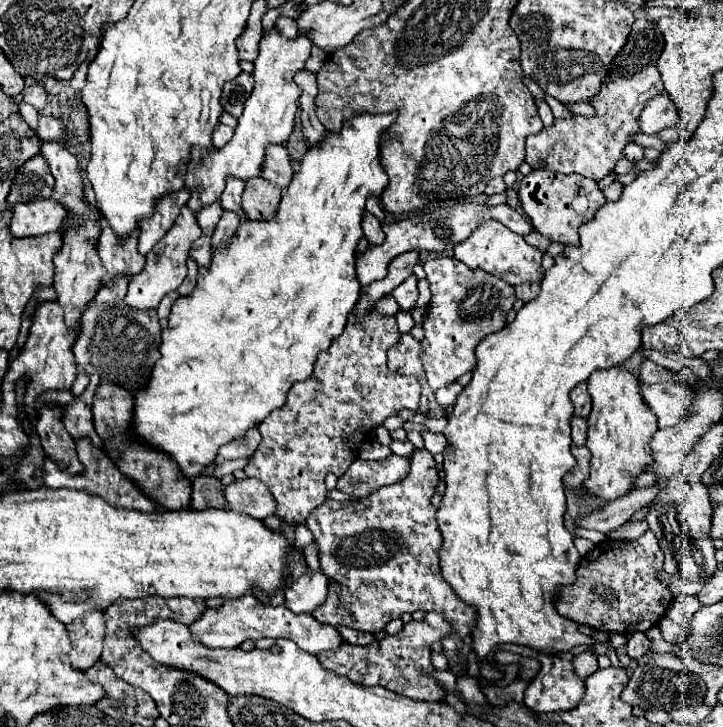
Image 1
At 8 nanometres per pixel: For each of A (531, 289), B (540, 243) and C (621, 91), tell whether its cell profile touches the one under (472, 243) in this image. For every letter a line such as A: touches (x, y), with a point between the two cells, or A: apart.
A: touches (526, 281)
B: touches (531, 245)
C: apart

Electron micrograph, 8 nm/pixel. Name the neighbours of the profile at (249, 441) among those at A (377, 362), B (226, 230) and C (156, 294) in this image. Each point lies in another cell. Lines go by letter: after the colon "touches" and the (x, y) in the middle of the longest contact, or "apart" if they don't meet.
A: touches (259, 441)
B: apart
C: apart

